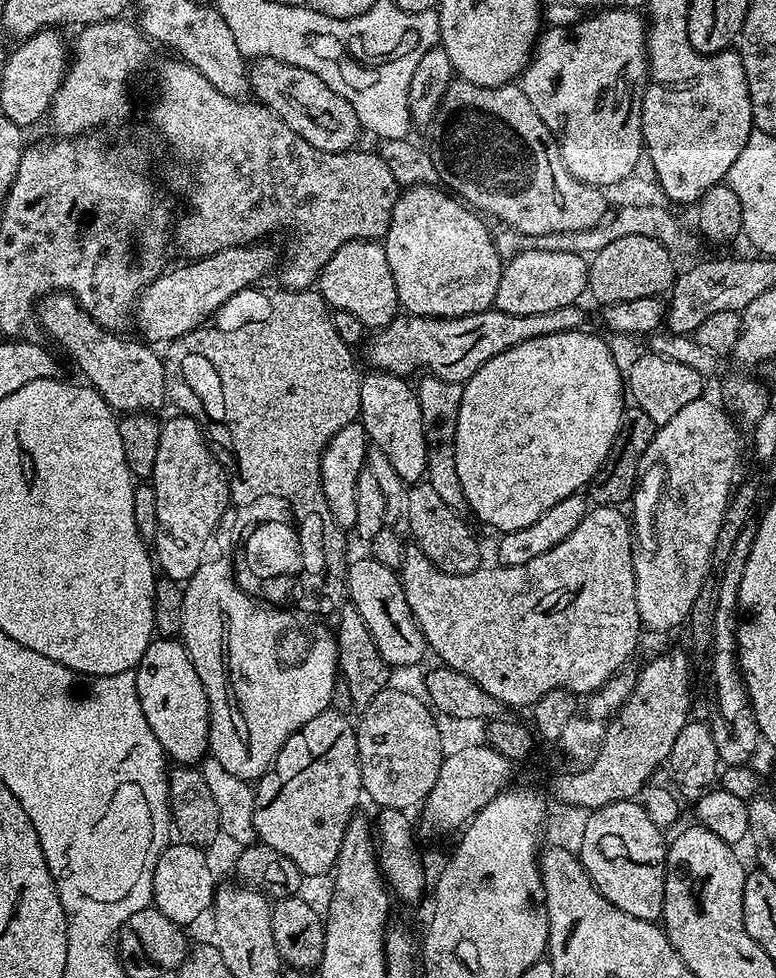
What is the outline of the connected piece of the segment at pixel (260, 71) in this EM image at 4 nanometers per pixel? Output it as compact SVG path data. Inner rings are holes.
M265 56L253 59L248 69L250 92L259 103L266 105L286 126L290 126L310 146L327 152L347 152L359 136L362 129L354 106L342 94L334 94L318 74L302 70L302 66L290 66L276 58Z

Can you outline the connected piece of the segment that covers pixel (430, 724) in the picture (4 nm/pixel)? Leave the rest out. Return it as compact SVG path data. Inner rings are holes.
M389 686L359 713L360 724L358 720L355 730L360 787L363 795L380 808L412 810L415 804L423 805L430 790L434 790L434 782L438 782L446 747L433 709L421 697L420 700L404 688Z

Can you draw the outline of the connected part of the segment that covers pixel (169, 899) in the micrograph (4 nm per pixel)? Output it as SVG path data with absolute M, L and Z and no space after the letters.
M183 842L169 843L164 853L154 866L152 879L152 904L170 922L181 926L189 926L203 912L207 913L212 907L212 898L216 895L218 879L208 865L208 856L203 847Z

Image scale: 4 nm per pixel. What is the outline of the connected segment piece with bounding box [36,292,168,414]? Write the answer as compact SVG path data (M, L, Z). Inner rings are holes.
M50 292L39 304L36 305L36 318L39 327L48 331L48 336L52 340L57 340L70 355L76 359L76 364L80 367L80 372L85 381L99 392L100 397L111 406L113 410L120 414L130 412L151 413L152 408L160 408L166 404L168 391L166 390L166 378L164 377L164 362L161 353L155 347L147 343L131 344L128 340L123 340L123 335L115 331L103 328L85 308L72 297L69 292Z

